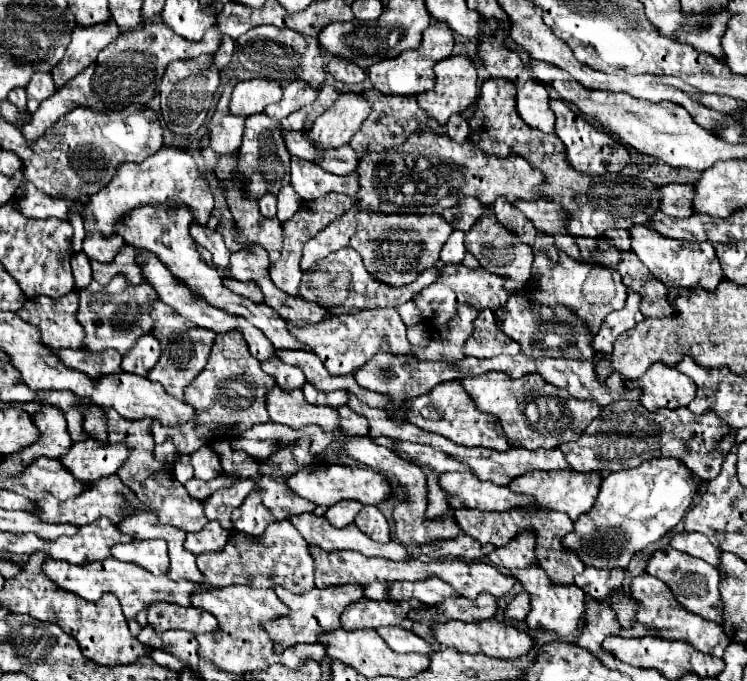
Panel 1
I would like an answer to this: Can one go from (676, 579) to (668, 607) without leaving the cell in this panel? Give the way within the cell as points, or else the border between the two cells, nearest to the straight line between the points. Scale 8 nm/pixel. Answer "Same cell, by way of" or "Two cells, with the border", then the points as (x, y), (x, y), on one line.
Two cells, with the border (645, 573), (659, 578), (666, 586), (669, 586), (677, 601), (686, 610), (722, 625)

